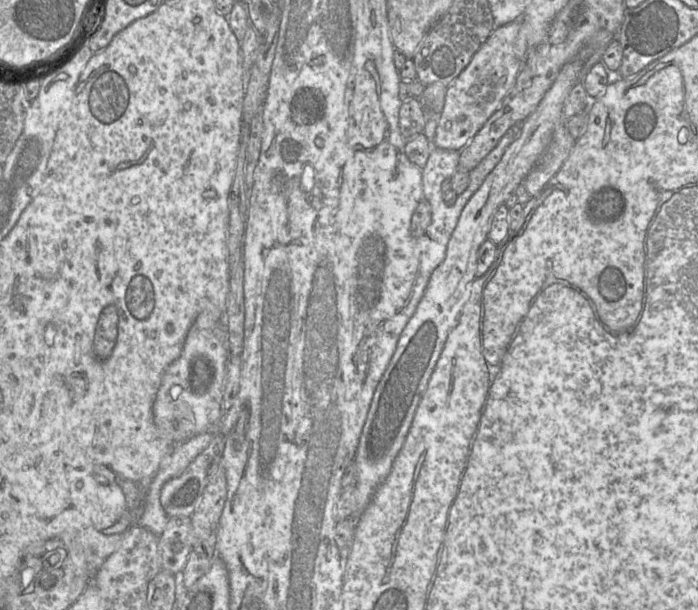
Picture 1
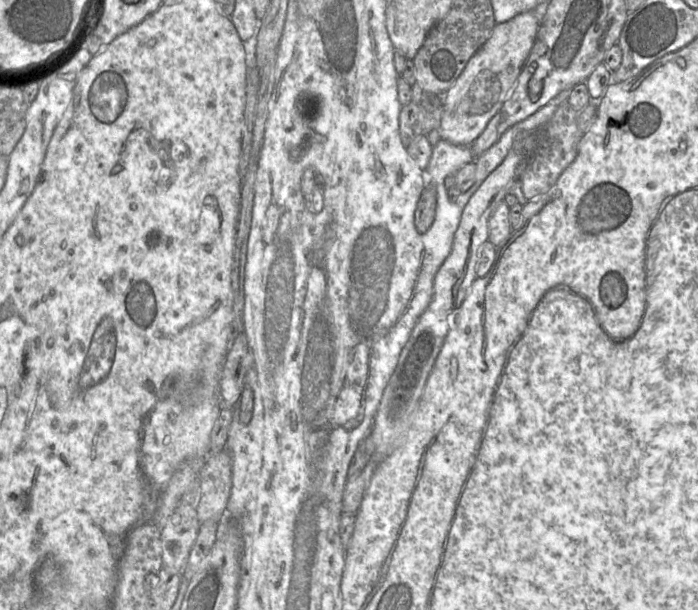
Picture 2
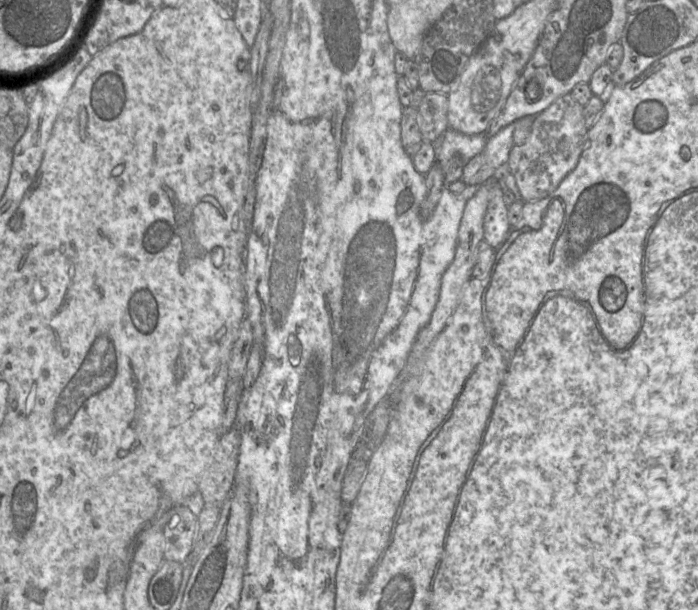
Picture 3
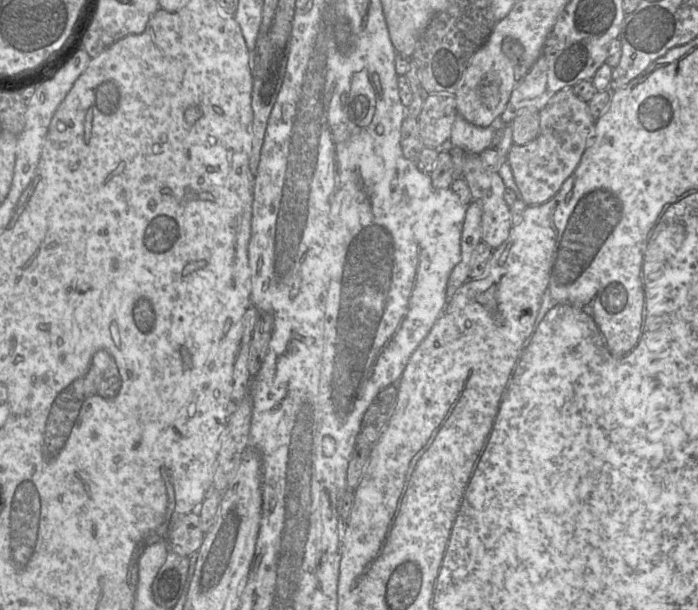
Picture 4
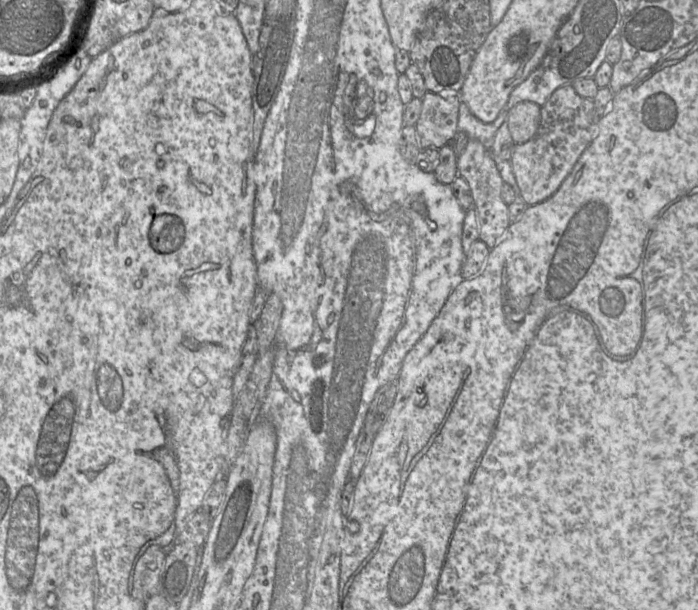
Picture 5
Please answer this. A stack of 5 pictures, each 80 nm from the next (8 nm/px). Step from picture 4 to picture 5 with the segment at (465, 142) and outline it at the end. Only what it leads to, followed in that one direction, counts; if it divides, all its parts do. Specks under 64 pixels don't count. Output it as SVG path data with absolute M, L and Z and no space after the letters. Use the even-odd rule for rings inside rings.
M460 103L458 130L466 133L469 139L477 139L489 149L499 127L507 120L509 110L503 109L491 123L484 123L474 116L468 106Z

